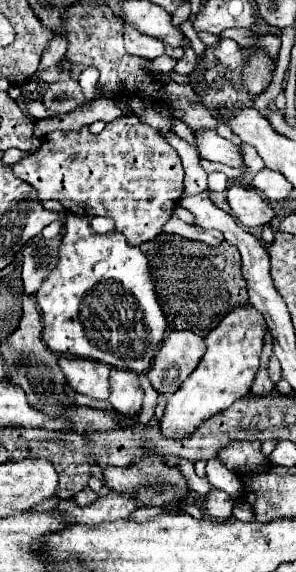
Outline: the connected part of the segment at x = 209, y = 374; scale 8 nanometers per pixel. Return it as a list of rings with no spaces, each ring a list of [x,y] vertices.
[[[252,305],[234,307],[206,337],[206,353],[190,377],[180,385],[176,393],[168,397],[164,417],[160,421],[162,433],[188,435],[204,419],[228,409],[234,401],[250,393],[250,385],[258,371],[258,359],[264,345],[264,333],[268,325],[258,309]]]

